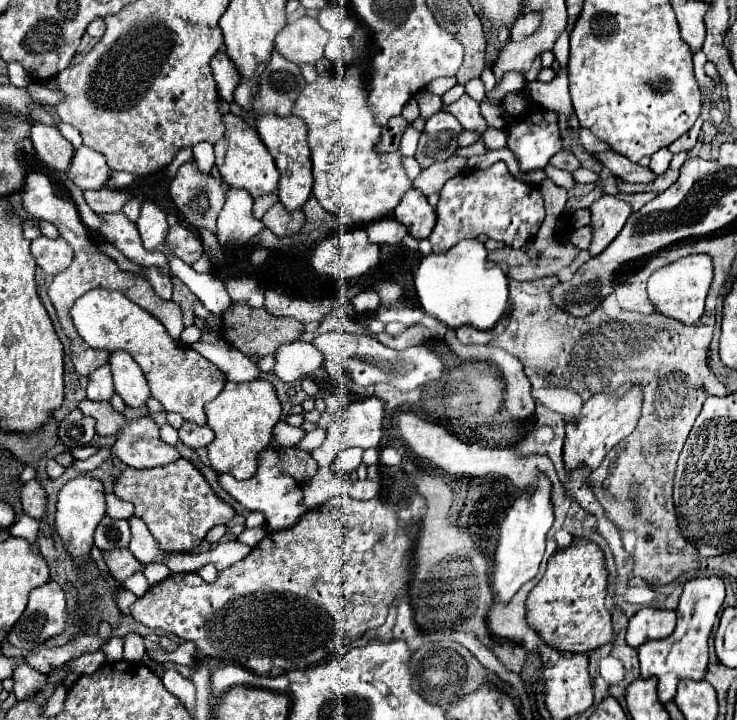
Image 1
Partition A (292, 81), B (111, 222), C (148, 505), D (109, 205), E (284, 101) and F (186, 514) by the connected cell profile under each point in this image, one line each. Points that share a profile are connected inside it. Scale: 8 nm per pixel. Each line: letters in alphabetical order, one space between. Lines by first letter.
A E
B
C F
D

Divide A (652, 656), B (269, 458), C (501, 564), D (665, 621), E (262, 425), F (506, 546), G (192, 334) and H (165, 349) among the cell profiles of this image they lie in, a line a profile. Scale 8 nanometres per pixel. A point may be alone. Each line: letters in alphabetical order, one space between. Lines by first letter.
A
B
C F
D
E
G
H

